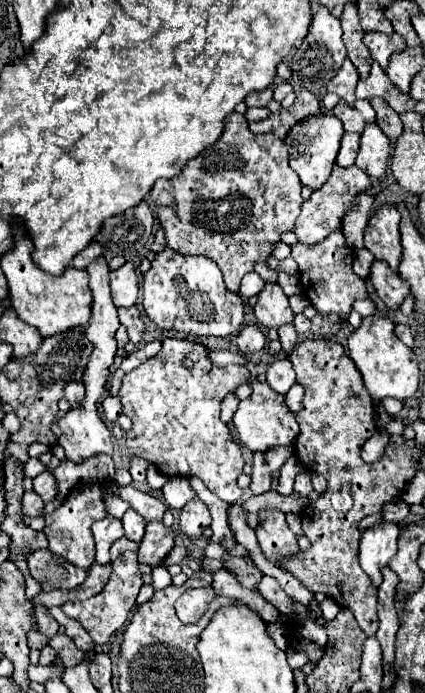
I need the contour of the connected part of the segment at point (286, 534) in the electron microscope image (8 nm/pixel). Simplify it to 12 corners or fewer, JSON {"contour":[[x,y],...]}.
{"contour":[[278,508],[258,512],[254,532],[274,564],[298,552],[296,534]]}

